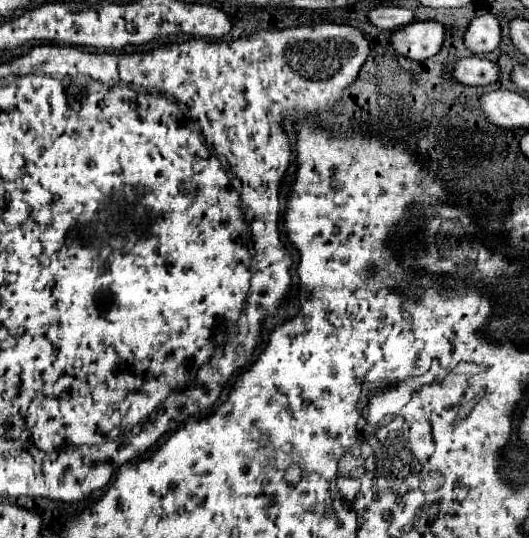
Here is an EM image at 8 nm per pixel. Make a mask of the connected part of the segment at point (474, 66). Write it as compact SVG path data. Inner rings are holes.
M464 57L454 69L456 81L464 85L494 85L500 79L500 67L484 57Z

